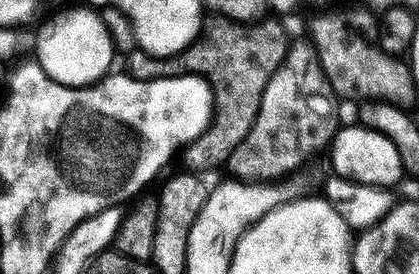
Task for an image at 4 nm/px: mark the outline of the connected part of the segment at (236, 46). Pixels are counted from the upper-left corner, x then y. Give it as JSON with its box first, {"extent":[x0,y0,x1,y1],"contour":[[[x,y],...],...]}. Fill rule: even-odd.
{"extent":[128,16,288,172],"contour":[[[210,16],[205,19],[197,38],[181,54],[172,58],[152,58],[143,50],[135,49],[129,59],[129,62],[131,61],[130,67],[128,67],[129,73],[136,78],[173,76],[179,72],[185,72],[199,75],[209,82],[211,90],[214,91],[214,120],[204,133],[184,150],[184,155],[186,154],[187,160],[195,166],[191,166],[195,171],[203,172],[202,170],[208,169],[209,166],[221,167],[230,157],[230,153],[238,147],[240,140],[244,140],[244,136],[248,136],[248,132],[258,115],[260,100],[264,96],[264,88],[271,76],[278,71],[282,61],[286,59],[288,41],[286,42],[285,28],[280,23],[265,18],[238,22],[235,18]]]}

